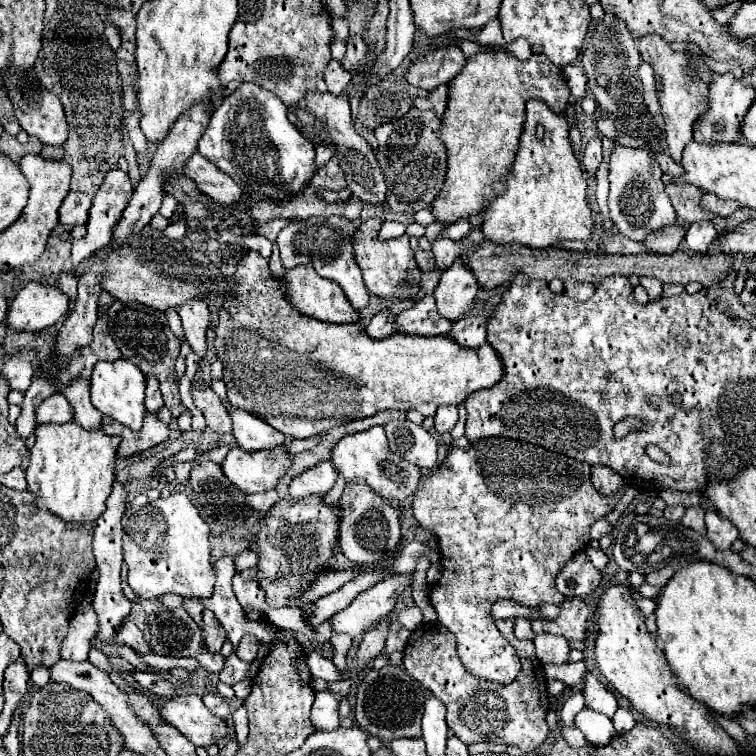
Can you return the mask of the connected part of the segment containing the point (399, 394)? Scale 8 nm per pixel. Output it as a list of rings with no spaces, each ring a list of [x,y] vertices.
[[[248,252],[246,256],[242,256],[236,262],[234,268],[234,286],[228,288],[230,296],[208,296],[208,298],[218,298],[218,322],[212,326],[214,328],[214,350],[216,350],[216,358],[222,362],[224,366],[224,384],[228,388],[228,400],[232,406],[236,408],[246,408],[250,414],[258,416],[260,420],[268,422],[270,426],[274,426],[276,430],[280,430],[284,436],[288,438],[310,438],[316,434],[324,434],[334,426],[342,426],[350,420],[358,420],[358,418],[366,418],[366,416],[374,416],[376,412],[382,410],[418,410],[422,416],[434,416],[436,408],[442,404],[462,404],[472,392],[478,392],[482,388],[490,388],[494,386],[498,380],[502,380],[504,368],[500,358],[496,356],[496,352],[484,344],[478,350],[468,350],[458,346],[454,340],[450,340],[448,336],[434,336],[434,338],[422,338],[422,336],[408,336],[402,332],[396,332],[384,340],[372,340],[366,336],[364,332],[364,324],[362,322],[354,322],[354,324],[328,324],[328,322],[318,322],[314,318],[302,316],[290,302],[288,302],[288,288],[284,284],[282,278],[274,278],[268,270],[268,260],[262,258],[258,252]]]

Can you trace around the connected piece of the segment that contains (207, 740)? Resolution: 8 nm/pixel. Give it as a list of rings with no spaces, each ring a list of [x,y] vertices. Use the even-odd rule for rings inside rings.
[[[196,694],[180,696],[178,700],[168,702],[160,702],[156,698],[154,702],[158,704],[162,718],[178,728],[194,746],[208,748],[228,736],[226,720],[214,716]]]

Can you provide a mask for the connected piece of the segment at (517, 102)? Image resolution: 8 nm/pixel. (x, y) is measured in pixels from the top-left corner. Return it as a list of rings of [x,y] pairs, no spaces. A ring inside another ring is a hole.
[[[498,48],[496,52],[480,52],[472,58],[468,58],[462,72],[448,84],[448,106],[442,118],[440,128],[440,140],[446,146],[448,154],[448,170],[446,170],[446,182],[442,192],[436,196],[436,200],[430,204],[430,210],[436,218],[436,222],[444,222],[446,226],[454,224],[456,220],[470,218],[472,214],[482,212],[492,196],[504,194],[504,176],[508,174],[514,154],[518,148],[518,138],[524,124],[524,104],[530,98],[544,100],[552,110],[562,112],[566,108],[570,90],[568,84],[560,72],[544,54],[532,54],[528,62],[520,62],[510,52],[504,52]]]

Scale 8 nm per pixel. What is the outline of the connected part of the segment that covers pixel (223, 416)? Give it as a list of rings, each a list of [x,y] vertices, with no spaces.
[[[196,388],[196,390],[192,390],[192,394],[194,394],[194,404],[200,408],[200,412],[206,418],[206,426],[210,430],[218,432],[220,436],[228,434],[232,430],[232,422],[230,422],[230,416],[228,416],[224,404],[220,402],[220,398],[210,388],[206,388],[206,390]]]

